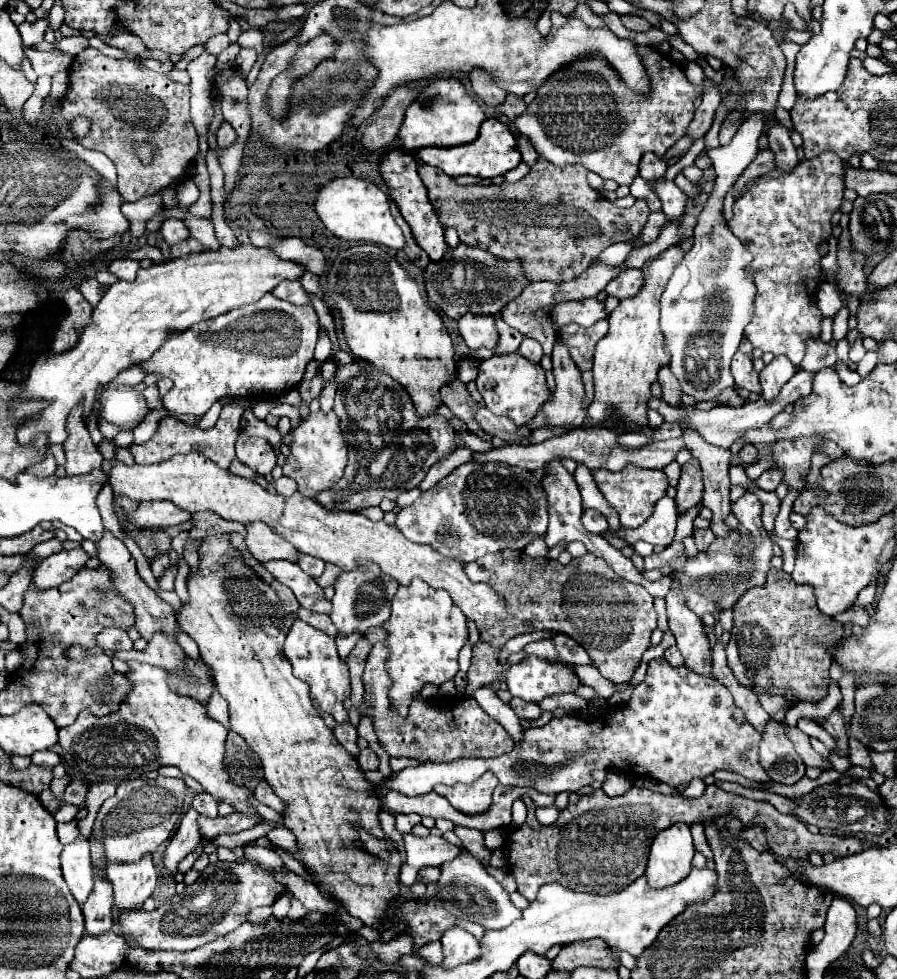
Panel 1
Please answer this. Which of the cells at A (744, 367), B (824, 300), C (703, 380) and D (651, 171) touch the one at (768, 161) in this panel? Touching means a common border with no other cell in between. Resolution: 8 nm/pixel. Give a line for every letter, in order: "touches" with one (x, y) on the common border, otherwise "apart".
A: apart
B: apart
C: touches (745, 168)
D: apart

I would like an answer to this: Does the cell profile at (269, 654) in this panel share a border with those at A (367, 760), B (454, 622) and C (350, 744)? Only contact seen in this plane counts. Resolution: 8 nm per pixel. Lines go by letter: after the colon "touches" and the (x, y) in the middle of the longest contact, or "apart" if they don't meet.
A: touches (357, 763)
B: apart
C: touches (341, 744)

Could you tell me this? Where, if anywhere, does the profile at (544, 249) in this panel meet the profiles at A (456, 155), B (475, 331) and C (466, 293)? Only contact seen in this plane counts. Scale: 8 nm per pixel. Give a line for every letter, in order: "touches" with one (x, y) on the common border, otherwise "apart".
A: touches (440, 169)
B: apart
C: touches (499, 257)

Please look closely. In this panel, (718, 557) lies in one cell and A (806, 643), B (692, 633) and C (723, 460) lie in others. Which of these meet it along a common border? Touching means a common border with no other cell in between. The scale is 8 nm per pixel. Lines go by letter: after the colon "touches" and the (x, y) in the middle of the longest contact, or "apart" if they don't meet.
A: touches (752, 586)
B: touches (685, 602)
C: touches (725, 537)

